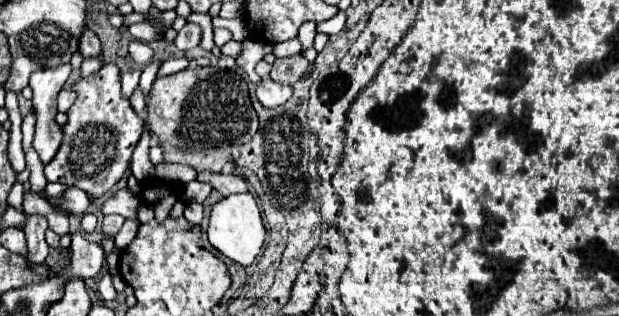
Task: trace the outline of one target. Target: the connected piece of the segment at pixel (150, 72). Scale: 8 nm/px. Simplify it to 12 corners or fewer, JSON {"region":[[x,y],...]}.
{"region":[[149,62],[141,74],[139,88],[147,96],[161,62]]}

